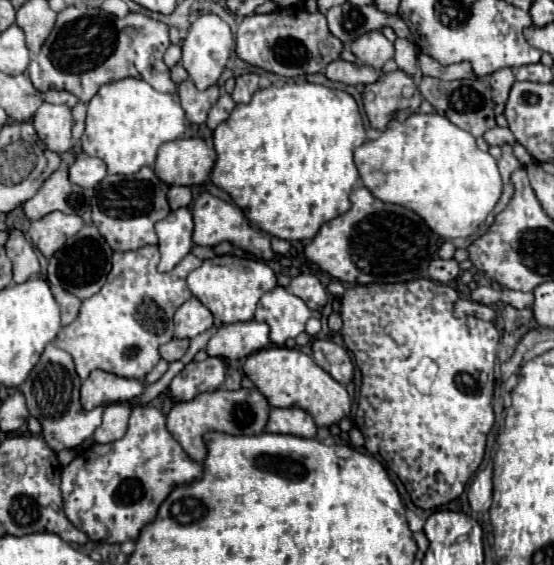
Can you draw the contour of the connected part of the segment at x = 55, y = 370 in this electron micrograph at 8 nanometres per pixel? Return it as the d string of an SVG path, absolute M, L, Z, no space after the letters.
M53 342L47 344L39 364L31 370L31 376L21 386L21 390L27 398L27 408L29 408L31 416L35 416L41 422L43 438L47 440L47 444L51 444L51 448L55 452L81 446L85 440L93 438L95 430L101 424L105 406L97 406L89 412L83 410L79 404L79 386L81 386L81 380L75 374L71 356L65 350L57 348Z

